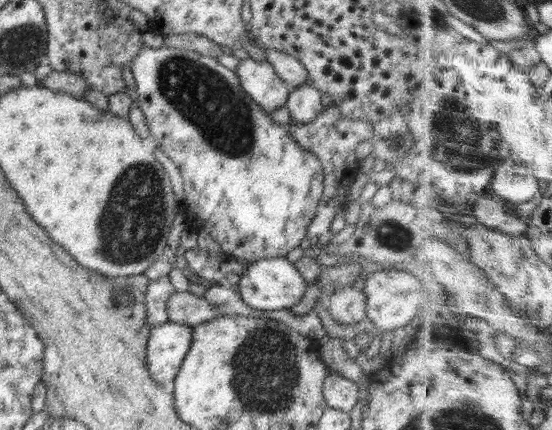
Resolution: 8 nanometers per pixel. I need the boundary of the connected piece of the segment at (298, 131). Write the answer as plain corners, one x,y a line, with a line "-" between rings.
326,106
323,113
317,119
306,124
291,121
290,135
303,149
316,155
321,162
324,175
324,190
318,203
315,217
307,228
307,239
312,246
323,246
330,241
333,233
330,232
330,223
341,209
343,193
347,191
347,185
355,180
353,177
359,173
358,163
355,158
355,149
363,141
371,141
374,129
370,122
351,120
344,117
337,106

